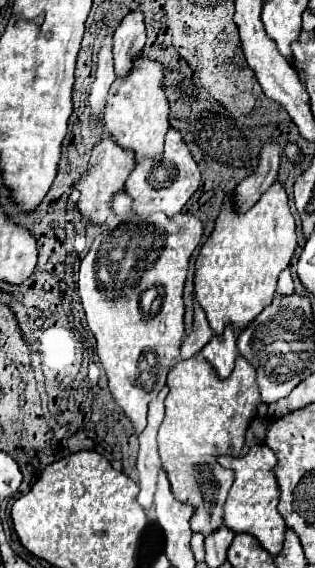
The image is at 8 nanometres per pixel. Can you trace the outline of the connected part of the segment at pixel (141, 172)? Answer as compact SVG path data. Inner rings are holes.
M169 128L165 136L163 154L159 158L143 158L143 162L137 162L135 170L125 182L125 190L133 198L131 208L135 214L149 216L155 212L163 212L171 218L183 210L183 206L199 188L199 182L201 182L201 174L197 162L193 160L187 144L183 142L183 136L179 136L179 130Z

